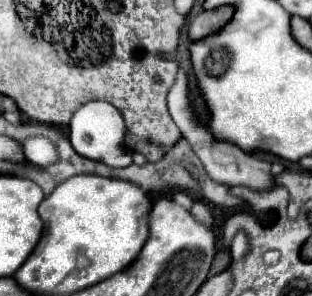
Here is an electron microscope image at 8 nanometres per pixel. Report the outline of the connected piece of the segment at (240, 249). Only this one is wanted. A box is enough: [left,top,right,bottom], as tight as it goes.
[232,231,250,261]

